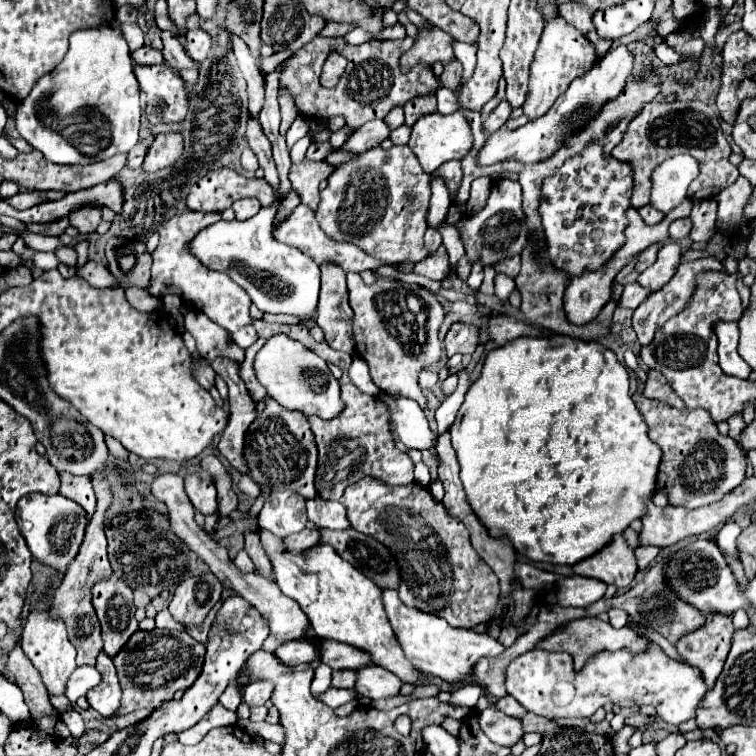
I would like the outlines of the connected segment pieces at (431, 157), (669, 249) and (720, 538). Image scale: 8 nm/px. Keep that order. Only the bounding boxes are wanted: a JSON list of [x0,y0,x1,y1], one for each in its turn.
[[408,118,472,174],[638,242,680,292],[716,522,742,560]]

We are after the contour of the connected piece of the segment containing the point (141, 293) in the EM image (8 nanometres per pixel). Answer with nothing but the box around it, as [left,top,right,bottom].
[126,288,160,312]

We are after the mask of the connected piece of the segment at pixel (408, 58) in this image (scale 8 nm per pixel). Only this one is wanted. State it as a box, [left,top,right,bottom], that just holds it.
[400,26,456,72]

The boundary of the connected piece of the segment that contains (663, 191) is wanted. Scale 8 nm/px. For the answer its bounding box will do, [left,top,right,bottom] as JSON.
[650,154,700,214]

